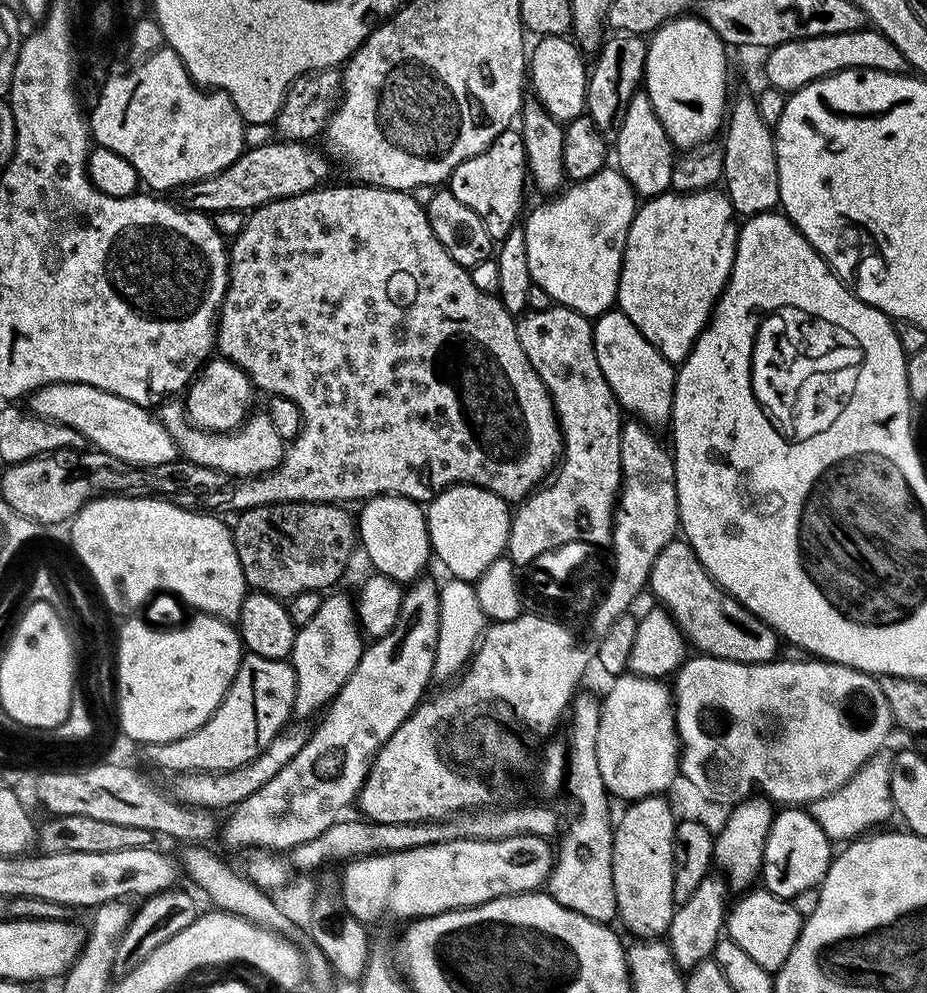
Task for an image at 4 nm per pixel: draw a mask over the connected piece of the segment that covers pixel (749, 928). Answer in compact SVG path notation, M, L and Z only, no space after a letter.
M748 890L736 905L729 907L726 912L727 939L738 942L762 970L773 974L779 972L780 967L790 958L790 950L794 950L794 942L798 942L802 917L795 909L793 901L784 900L780 896L767 890L752 892Z

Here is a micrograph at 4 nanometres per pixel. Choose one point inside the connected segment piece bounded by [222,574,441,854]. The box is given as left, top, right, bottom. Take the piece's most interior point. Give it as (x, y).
(310, 793)

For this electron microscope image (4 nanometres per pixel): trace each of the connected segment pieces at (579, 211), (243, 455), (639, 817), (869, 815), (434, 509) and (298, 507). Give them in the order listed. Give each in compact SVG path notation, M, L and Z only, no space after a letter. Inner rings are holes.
M606 166L598 174L577 180L565 187L549 204L540 204L523 221L526 238L526 259L530 262L532 283L542 286L559 307L595 318L609 311L617 303L620 291L620 268L624 265L624 247L628 245L628 231L636 216L638 197L615 167Z
M176 402L165 403L159 409L158 415L164 421L164 429L176 439L177 449L182 453L183 459L193 460L196 464L207 468L217 468L219 472L237 478L262 476L265 472L271 472L273 468L280 467L286 444L278 438L278 430L270 426L270 418L267 414L249 415L240 427L233 428L230 432L205 432L204 429L197 428L189 421L181 405L179 408L172 403Z
M663 795L644 796L631 801L628 808L615 821L612 829L612 869L614 870L614 898L619 923L624 923L628 932L633 932L637 941L655 941L668 931L676 913L674 898L674 830L678 816L672 813Z
M886 754L872 756L838 790L813 800L810 811L814 822L833 842L851 842L863 837L875 824L880 824L889 815L893 815L892 791L890 790L890 770L892 756Z
M454 484L436 493L426 508L431 551L458 580L476 582L484 571L505 555L512 525L509 501L476 484Z
M285 502L267 504L239 513L237 524L232 528L232 541L238 550L238 562L242 562L242 574L249 589L278 596L287 601L302 590L314 590L323 593L324 588L336 584L344 576L348 563L352 560L352 551L358 548L358 524L347 512L347 507L335 504L306 504L303 502Z

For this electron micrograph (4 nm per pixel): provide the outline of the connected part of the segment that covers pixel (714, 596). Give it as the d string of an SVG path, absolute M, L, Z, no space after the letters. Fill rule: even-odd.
M672 540L662 554L654 558L648 588L656 595L655 603L670 613L680 633L697 653L743 664L767 664L777 659L781 637L770 625L762 622L762 618L750 614L746 606L716 585L702 562L698 562L687 540Z

